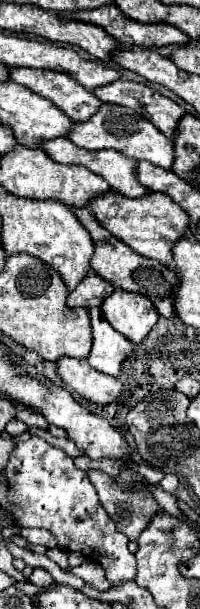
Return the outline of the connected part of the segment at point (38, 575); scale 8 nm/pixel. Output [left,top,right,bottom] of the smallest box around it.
[28,568,54,588]

